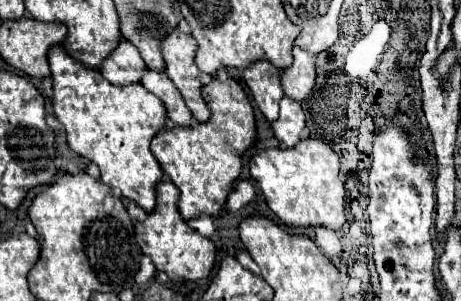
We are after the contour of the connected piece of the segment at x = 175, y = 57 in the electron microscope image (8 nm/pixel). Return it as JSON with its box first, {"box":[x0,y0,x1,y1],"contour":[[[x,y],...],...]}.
{"box":[161,27,209,121],"contour":[[[179,27],[167,35],[167,39],[161,39],[161,53],[165,59],[165,73],[179,89],[183,101],[191,109],[193,117],[199,121],[209,119],[209,107],[205,105],[201,97],[201,81],[199,81],[199,69],[193,61],[197,43],[191,35],[183,33]]]}

